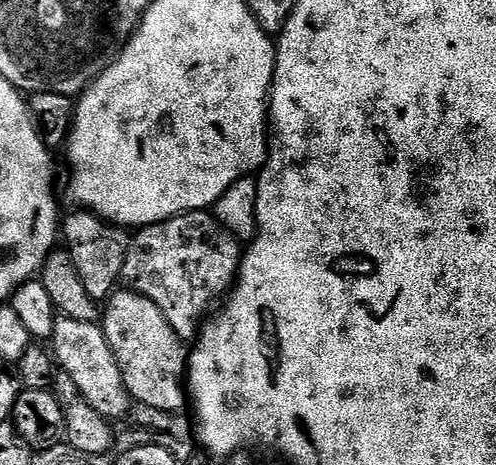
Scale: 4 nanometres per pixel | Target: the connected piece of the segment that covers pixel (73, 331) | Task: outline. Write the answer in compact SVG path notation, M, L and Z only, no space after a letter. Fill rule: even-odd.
M60 315L52 330L50 350L56 357L63 374L69 375L78 385L78 389L94 409L109 421L117 421L128 411L130 396L124 384L122 369L110 349L100 323L74 321L70 317Z

